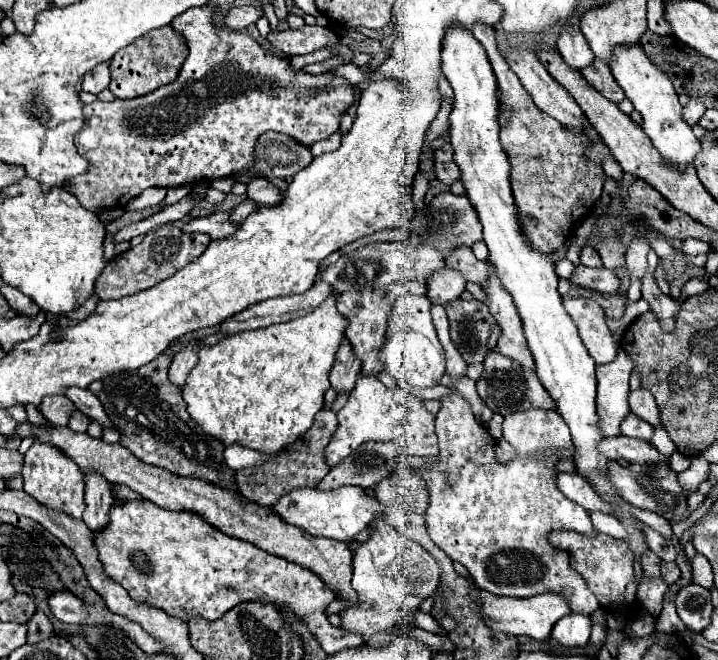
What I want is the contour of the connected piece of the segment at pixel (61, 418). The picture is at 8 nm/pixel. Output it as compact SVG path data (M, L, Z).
M54 396L54 398L44 398L38 410L44 416L44 420L48 420L52 426L66 426L70 414L74 412L74 404L68 402L66 396Z

